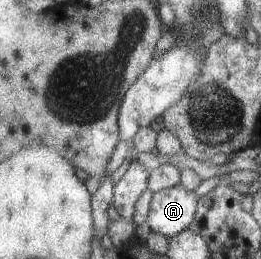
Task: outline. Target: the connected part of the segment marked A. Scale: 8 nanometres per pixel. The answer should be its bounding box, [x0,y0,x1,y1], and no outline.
[147,184,201,240]

